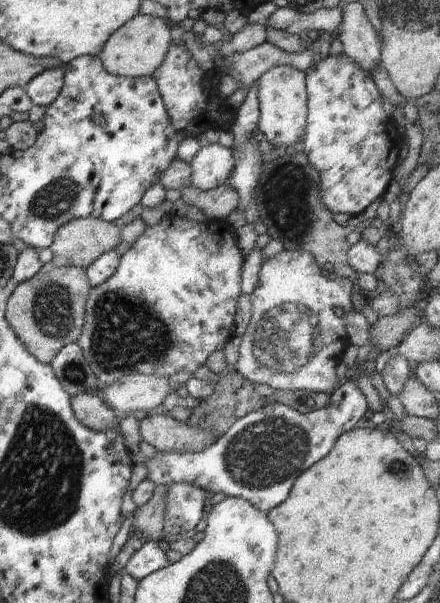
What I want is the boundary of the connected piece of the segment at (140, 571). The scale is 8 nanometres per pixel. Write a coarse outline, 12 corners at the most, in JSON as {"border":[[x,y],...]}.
{"border":[[146,541],[125,570],[138,580],[168,564],[157,541]]}

